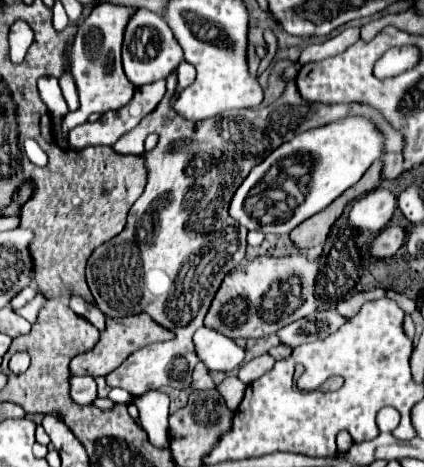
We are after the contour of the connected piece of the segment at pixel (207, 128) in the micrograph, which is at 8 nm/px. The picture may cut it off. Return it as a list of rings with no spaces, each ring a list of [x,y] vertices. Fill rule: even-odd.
[[[175,72],[167,78],[167,94],[163,102],[145,118],[151,132],[159,134],[159,142],[153,150],[143,152],[145,168],[147,168],[147,186],[143,196],[135,200],[129,210],[127,226],[113,240],[101,244],[93,250],[87,260],[87,284],[95,298],[97,310],[105,310],[111,316],[121,314],[149,314],[159,326],[165,326],[175,334],[173,340],[163,344],[149,344],[137,352],[133,352],[119,368],[105,376],[107,386],[119,386],[127,390],[131,396],[156,390],[168,383],[169,378],[175,384],[191,384],[191,372],[199,358],[195,356],[191,336],[197,328],[203,326],[203,318],[209,310],[209,304],[219,290],[223,278],[245,258],[245,236],[247,228],[239,226],[227,214],[229,200],[249,170],[259,164],[265,156],[269,156],[277,146],[295,136],[295,130],[301,122],[307,122],[307,130],[325,126],[329,122],[337,122],[347,116],[367,116],[375,124],[383,118],[377,110],[361,104],[309,104],[305,102],[293,84],[289,84],[283,96],[267,108],[259,110],[231,110],[223,112],[215,118],[207,118],[201,122],[189,122],[175,114],[169,106],[169,98],[175,90]]]

